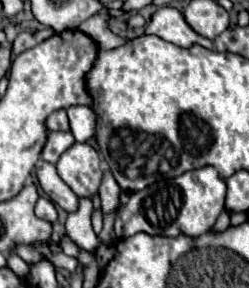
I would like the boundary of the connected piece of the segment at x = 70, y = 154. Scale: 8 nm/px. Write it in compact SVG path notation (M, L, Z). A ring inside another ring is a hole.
M74 143L56 163L60 179L78 195L92 199L102 183L100 153L88 143Z

